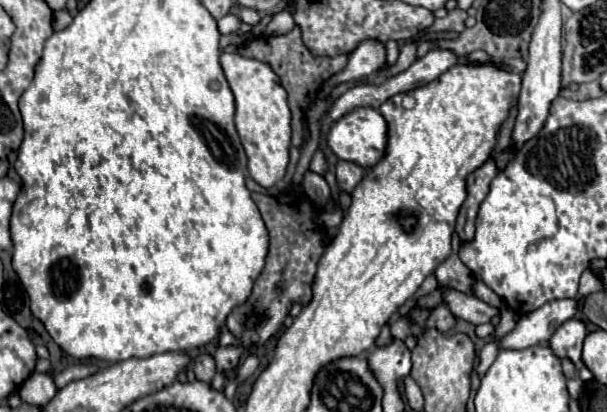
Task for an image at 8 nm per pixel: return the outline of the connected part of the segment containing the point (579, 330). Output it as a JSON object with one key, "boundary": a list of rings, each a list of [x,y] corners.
{"boundary":[[[573,317],[555,331],[555,335],[551,337],[551,349],[561,359],[569,357],[573,363],[577,363],[581,359],[581,347],[585,335],[587,335],[587,325],[581,319]]]}

